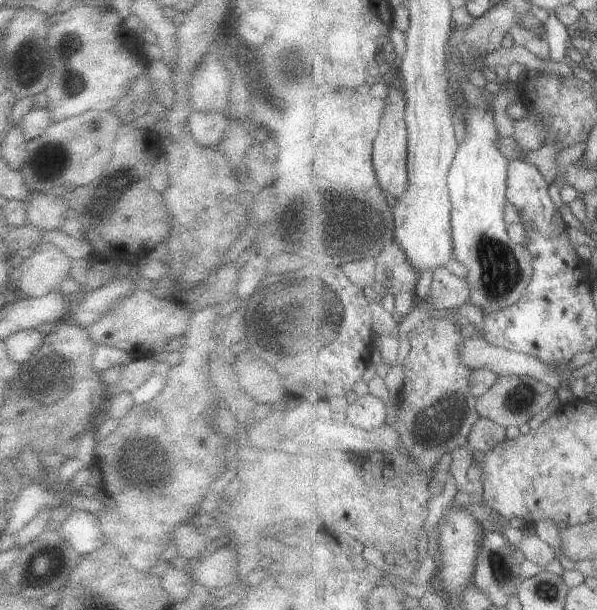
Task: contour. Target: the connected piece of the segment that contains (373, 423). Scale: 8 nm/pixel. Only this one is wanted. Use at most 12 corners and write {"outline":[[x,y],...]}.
{"outline":[[375,395],[348,407],[347,420],[376,431],[386,424],[388,404]]}

